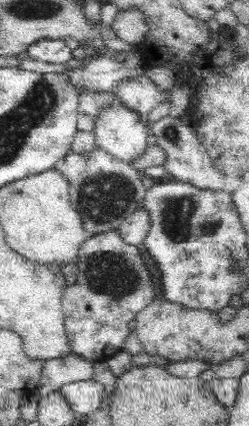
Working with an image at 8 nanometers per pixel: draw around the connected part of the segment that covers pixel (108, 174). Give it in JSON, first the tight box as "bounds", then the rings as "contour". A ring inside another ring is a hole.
{"bounds":[55,148,146,237],"contour":[[[101,148],[81,154],[68,152],[58,160],[55,169],[67,177],[70,200],[81,217],[87,237],[115,231],[128,216],[141,208],[146,195],[143,174]]]}

